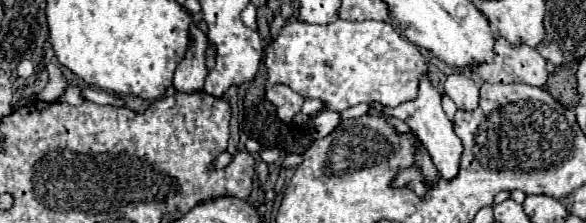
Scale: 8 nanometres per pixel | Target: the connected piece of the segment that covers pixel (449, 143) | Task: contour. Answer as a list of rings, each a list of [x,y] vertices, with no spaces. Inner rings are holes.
[[[422,77],[420,81],[420,91],[418,91],[418,97],[414,101],[408,101],[408,103],[402,103],[398,107],[384,107],[380,103],[366,103],[366,113],[370,109],[376,109],[378,113],[382,115],[392,115],[392,117],[398,117],[402,119],[418,137],[420,141],[424,143],[424,147],[428,149],[436,169],[440,171],[442,179],[446,181],[452,181],[456,175],[458,175],[458,169],[460,169],[460,157],[462,157],[462,141],[460,137],[454,133],[454,127],[452,127],[452,121],[448,121],[448,117],[444,115],[442,111],[442,105],[440,105],[440,93],[434,89],[434,85],[430,83],[428,77]]]

